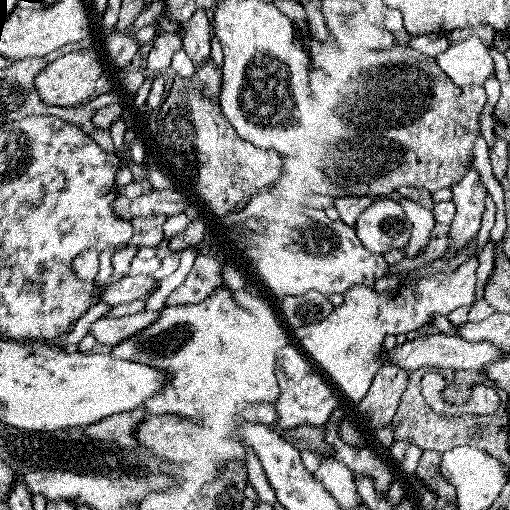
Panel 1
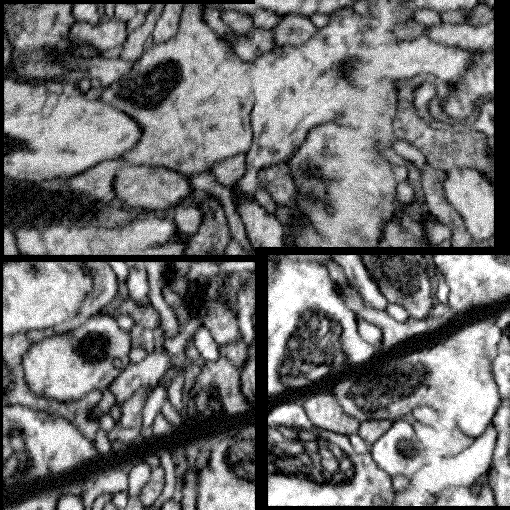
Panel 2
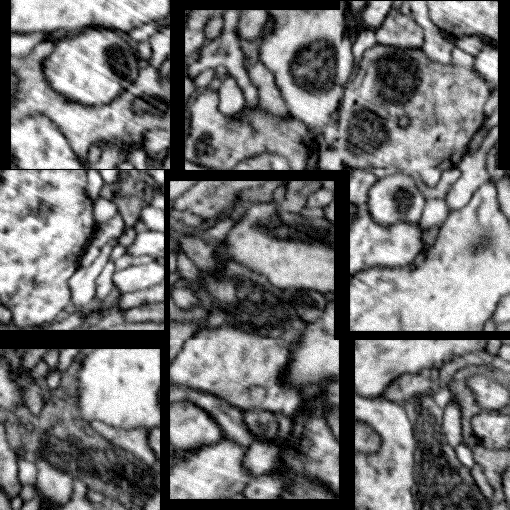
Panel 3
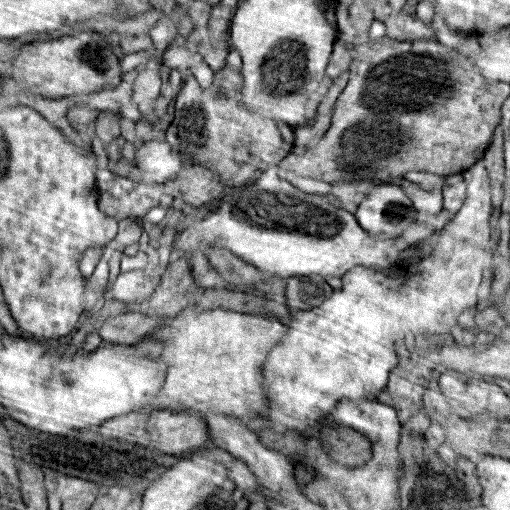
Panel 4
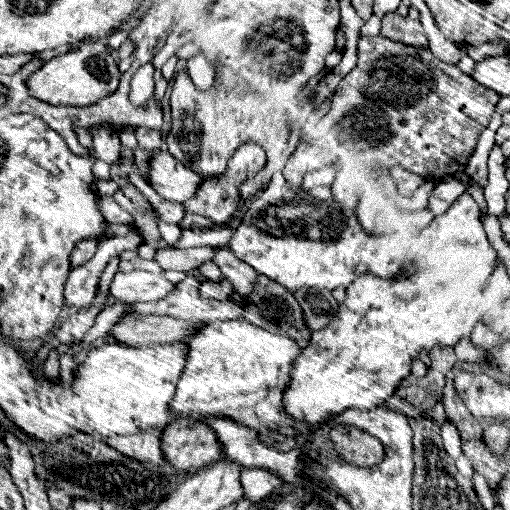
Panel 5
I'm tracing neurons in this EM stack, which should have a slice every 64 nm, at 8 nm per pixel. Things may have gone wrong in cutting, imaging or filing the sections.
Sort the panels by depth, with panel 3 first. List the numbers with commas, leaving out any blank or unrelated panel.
3, 5, 4, 1, 2

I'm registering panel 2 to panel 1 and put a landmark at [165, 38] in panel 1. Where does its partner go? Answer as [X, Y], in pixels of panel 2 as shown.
[189, 318]

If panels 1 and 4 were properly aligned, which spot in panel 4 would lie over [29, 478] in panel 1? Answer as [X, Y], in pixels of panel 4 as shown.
[45, 488]

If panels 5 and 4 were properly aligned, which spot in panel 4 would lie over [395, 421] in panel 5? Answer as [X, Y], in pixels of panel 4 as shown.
[384, 415]

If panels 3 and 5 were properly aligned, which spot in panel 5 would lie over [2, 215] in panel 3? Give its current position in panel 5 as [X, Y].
[0, 198]

